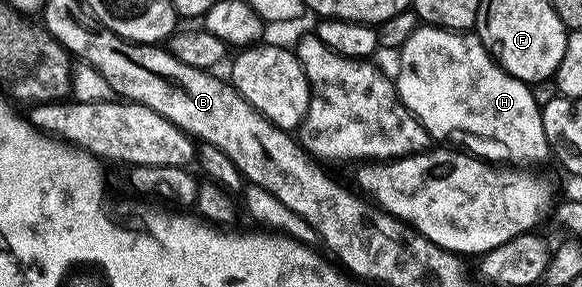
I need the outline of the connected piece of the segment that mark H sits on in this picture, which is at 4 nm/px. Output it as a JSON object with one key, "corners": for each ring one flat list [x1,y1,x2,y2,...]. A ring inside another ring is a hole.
{"corners":[[424,24,418,25,407,44,399,51,401,67,395,73,397,95,401,103,417,117,419,124,429,133,430,139,449,138,452,134,474,134,477,138,490,138,505,146,514,163,550,161,551,151,547,144,547,132,543,132,541,107,535,104,530,83,511,76,487,52,476,33,444,30]]}

